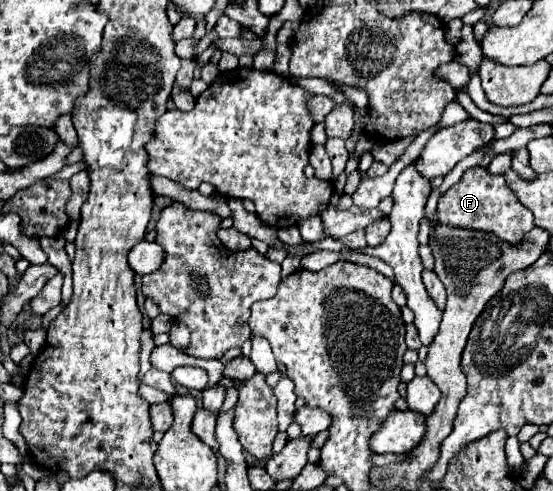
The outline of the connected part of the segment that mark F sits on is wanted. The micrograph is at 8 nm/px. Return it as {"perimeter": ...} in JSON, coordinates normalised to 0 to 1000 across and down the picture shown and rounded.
{"perimeter":[[[873,338],[848,342],[826,375],[819,375],[797,403],[790,428],[794,452],[819,464],[855,464],[870,473],[888,473],[899,485],[920,497],[942,497],[946,481],[967,460],[964,436],[939,415],[939,403],[924,383],[917,383],[917,367],[906,354],[884,354]]]}

